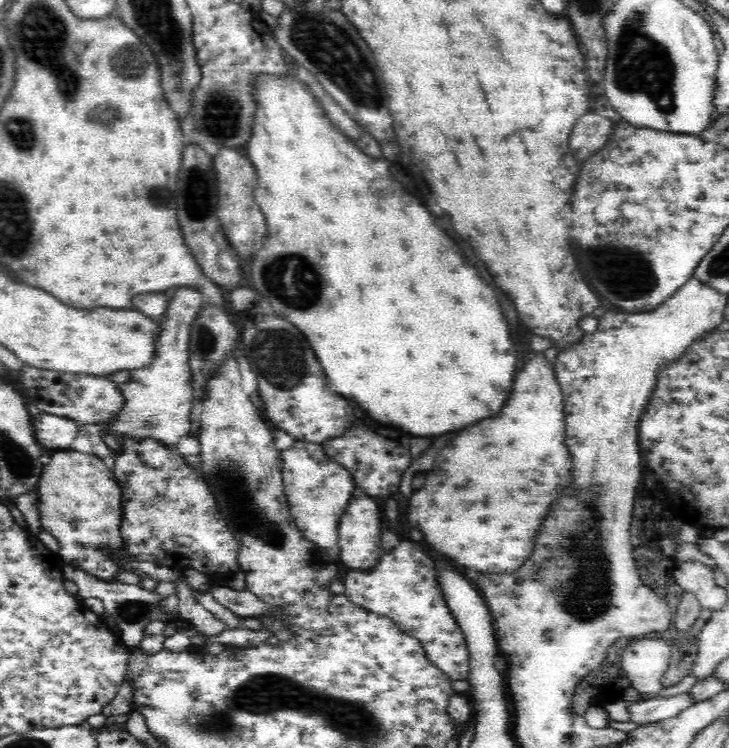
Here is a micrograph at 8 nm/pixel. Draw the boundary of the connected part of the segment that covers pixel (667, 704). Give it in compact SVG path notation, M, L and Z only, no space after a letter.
M686 694L655 697L646 701L630 702L629 712L632 724L654 723L678 716L695 704L694 698Z

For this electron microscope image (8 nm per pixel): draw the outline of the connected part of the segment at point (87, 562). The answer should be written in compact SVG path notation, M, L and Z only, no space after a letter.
M62 450L52 456L39 478L37 512L42 528L59 543L63 562L74 562L79 570L103 582L116 582L116 574L124 572L110 552L114 550L120 560L132 562L130 552L120 552L122 546L122 494L112 466L104 464L98 456L74 450Z

